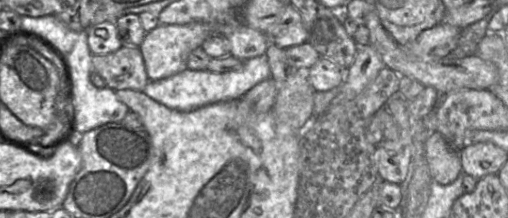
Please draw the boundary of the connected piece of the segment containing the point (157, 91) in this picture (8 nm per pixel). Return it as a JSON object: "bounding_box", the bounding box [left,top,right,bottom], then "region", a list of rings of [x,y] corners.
{"bounding_box":[143,55,270,111],"region":[[[262,55],[243,61],[239,68],[224,73],[186,69],[166,79],[148,81],[143,92],[169,109],[191,111],[208,104],[238,99],[270,75],[267,56]]]}

